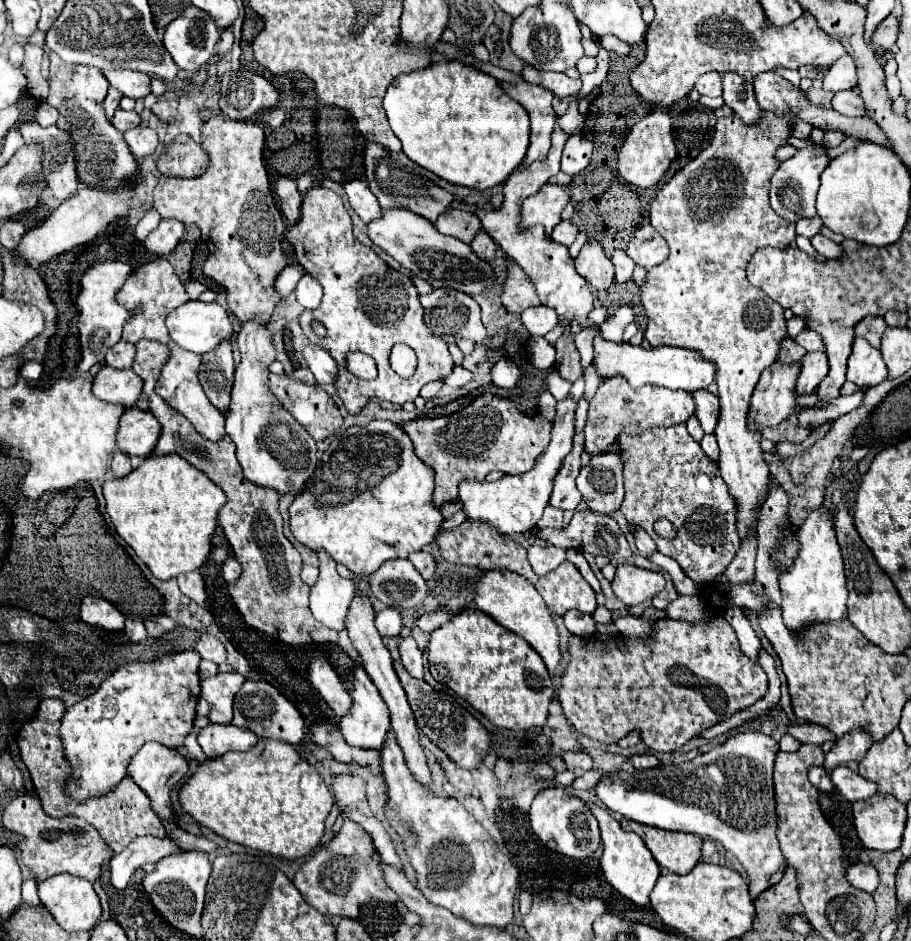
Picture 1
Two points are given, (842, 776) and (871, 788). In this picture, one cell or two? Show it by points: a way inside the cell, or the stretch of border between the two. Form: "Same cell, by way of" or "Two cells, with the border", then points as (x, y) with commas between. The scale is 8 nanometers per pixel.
Same cell, by way of (853, 783)

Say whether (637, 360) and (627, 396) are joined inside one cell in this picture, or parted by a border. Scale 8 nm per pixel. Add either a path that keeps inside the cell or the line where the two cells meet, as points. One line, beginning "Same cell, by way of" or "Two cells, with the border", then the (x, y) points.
Two cells, with the border (604, 380), (620, 375), (625, 376), (634, 388), (651, 384), (674, 390), (684, 389), (684, 392), (691, 392), (692, 394)

